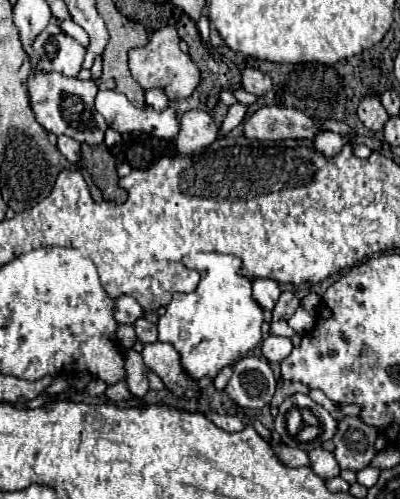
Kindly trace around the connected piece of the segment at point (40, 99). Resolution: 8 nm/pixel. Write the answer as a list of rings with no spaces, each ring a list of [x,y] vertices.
[[[34,67],[34,75],[30,77],[28,87],[30,87],[30,101],[36,121],[46,131],[52,131],[56,135],[66,135],[88,145],[100,145],[104,141],[104,133],[108,125],[94,107],[94,97],[98,91],[94,81],[78,81],[62,73],[40,73]]]

